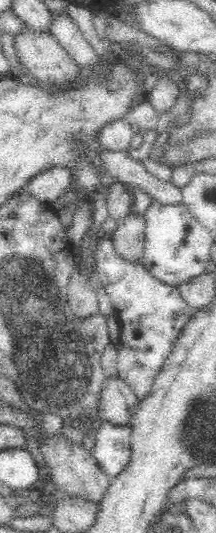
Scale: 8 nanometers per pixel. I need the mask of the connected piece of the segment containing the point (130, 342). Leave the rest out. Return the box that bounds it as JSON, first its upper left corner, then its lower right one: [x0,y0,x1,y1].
[96,231,195,400]

